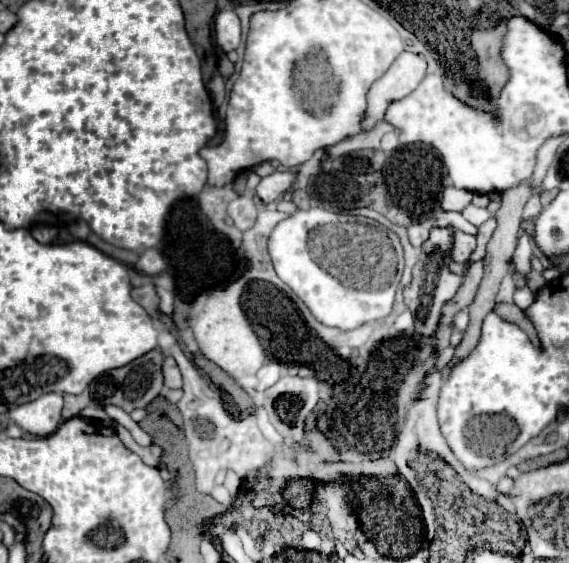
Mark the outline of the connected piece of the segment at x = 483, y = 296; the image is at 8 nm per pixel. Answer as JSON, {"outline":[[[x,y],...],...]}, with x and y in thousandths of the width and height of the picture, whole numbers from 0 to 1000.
{"outline":[[[916,325],[909,332],[898,332],[891,339],[880,343],[880,368],[877,375],[870,378],[873,385],[873,407],[856,435],[856,453],[852,453],[852,488],[845,496],[845,506],[842,506],[842,517],[824,545],[824,560],[828,560],[828,570],[824,570],[824,581],[810,602],[810,609],[800,616],[800,631],[796,638],[782,648],[779,655],[779,670],[786,673],[789,663],[796,659],[800,648],[807,648],[814,638],[821,638],[828,631],[828,623],[838,616],[842,609],[842,599],[845,599],[845,577],[849,577],[849,567],[859,552],[866,552],[870,545],[870,528],[873,528],[873,517],[877,517],[877,506],[884,499],[884,492],[895,485],[895,474],[898,474],[898,453],[905,446],[905,435],[909,435],[909,421],[912,421],[912,410],[916,410],[916,382],[919,382],[919,368],[923,361],[930,357],[930,350],[940,343],[940,336],[930,329],[930,325]]]}

